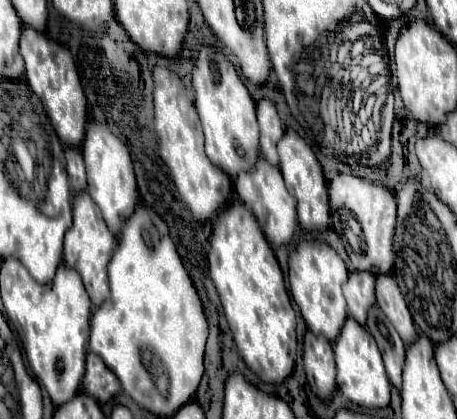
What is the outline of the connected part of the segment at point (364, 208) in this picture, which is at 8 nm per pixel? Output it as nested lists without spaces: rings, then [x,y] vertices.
[[[341,173],[335,179],[331,179],[329,183],[329,203],[335,209],[351,209],[351,213],[357,217],[357,221],[363,227],[363,237],[365,237],[365,253],[359,259],[359,269],[361,271],[371,271],[375,275],[381,273],[389,273],[389,269],[393,267],[393,233],[395,233],[395,217],[397,217],[397,203],[393,193],[369,179],[361,179],[357,175],[351,173]]]

